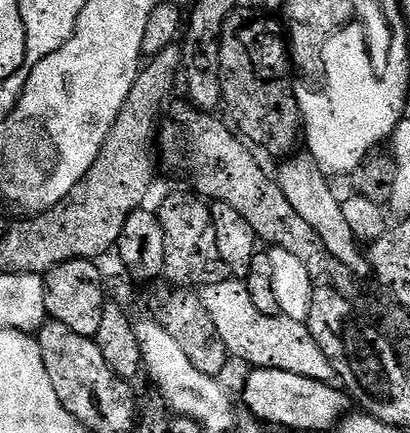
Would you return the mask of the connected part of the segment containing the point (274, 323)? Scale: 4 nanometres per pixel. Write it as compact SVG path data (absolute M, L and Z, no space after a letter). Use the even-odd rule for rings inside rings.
M229 278L217 284L206 284L198 292L201 302L210 310L211 317L223 335L229 353L240 360L245 360L252 368L273 368L274 370L286 370L290 374L302 374L302 378L314 378L315 380L335 381L337 365L325 354L322 346L312 336L312 329L302 320L292 320L289 316L275 314L271 316L252 297L252 291L243 279Z

